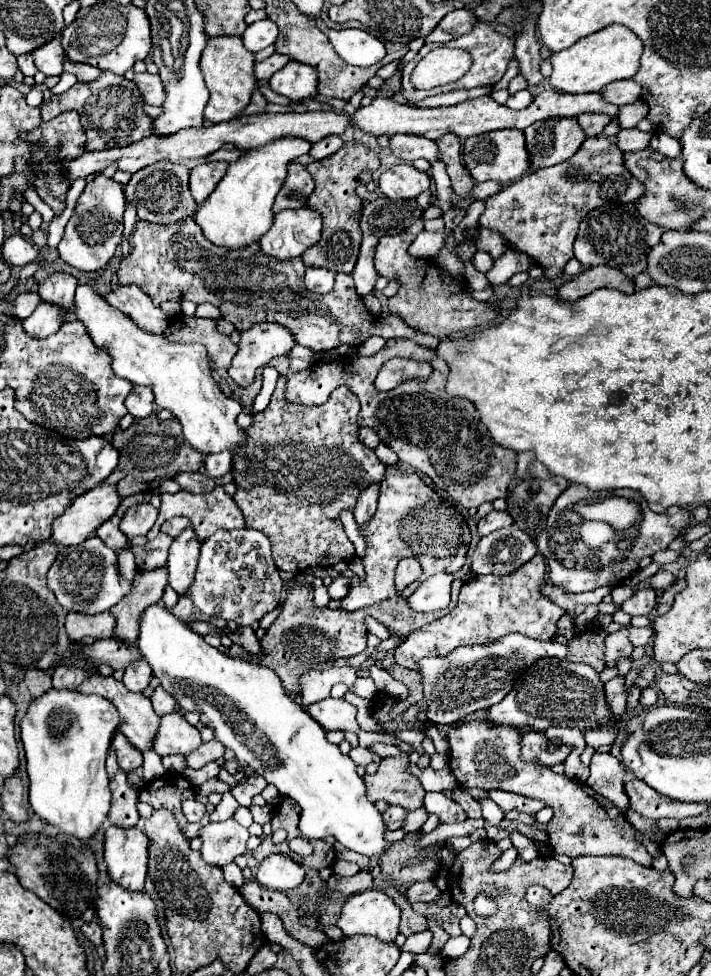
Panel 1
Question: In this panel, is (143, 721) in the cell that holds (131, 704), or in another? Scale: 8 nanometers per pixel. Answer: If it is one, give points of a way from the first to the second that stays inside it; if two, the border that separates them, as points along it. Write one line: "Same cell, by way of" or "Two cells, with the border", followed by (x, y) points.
Same cell, by way of (135, 714)

